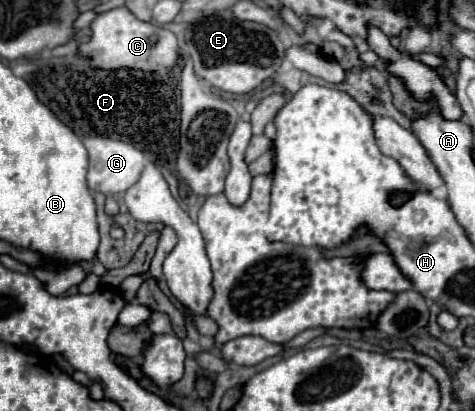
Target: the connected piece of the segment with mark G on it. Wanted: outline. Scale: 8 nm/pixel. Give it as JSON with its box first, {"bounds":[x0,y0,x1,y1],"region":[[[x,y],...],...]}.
{"bounds":[84,137,146,195],"region":[[[86,137],[84,145],[88,149],[88,159],[90,159],[88,187],[92,191],[100,191],[104,195],[114,195],[114,193],[124,193],[134,183],[138,183],[142,169],[146,167],[146,159],[144,159],[142,151],[134,149],[130,143],[114,141],[108,137]]]}

